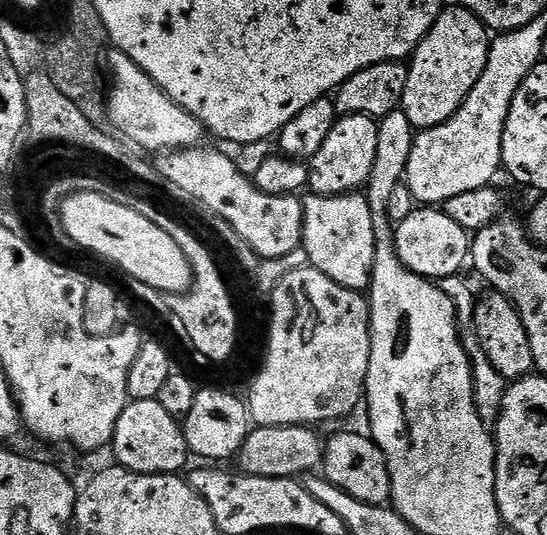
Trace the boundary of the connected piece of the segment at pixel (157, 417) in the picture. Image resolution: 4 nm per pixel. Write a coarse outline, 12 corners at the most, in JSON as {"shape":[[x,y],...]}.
{"shape":[[158,399],[122,409],[110,451],[139,475],[190,460],[181,420]]}

